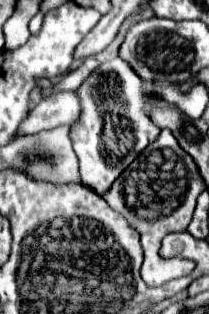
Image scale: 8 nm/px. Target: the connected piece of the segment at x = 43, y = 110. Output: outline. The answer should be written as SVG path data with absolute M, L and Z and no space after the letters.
M40 87L32 90L29 106L35 108L21 122L17 134L37 134L61 124L77 122L77 116L81 114L77 92L55 92L40 102L43 99L42 90Z

